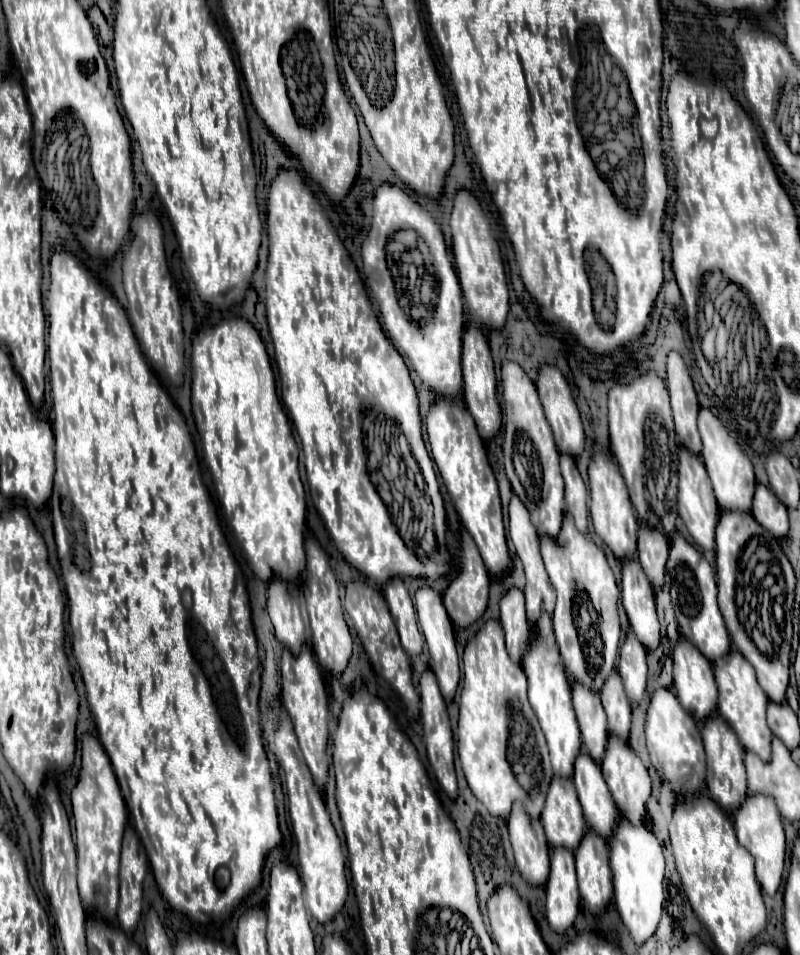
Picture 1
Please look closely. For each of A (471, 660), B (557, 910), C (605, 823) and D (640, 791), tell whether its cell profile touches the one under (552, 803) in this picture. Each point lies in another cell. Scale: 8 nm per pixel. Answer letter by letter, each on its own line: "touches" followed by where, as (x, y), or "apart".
A: touches (545, 796)
B: touches (563, 847)
C: touches (579, 802)
D: apart

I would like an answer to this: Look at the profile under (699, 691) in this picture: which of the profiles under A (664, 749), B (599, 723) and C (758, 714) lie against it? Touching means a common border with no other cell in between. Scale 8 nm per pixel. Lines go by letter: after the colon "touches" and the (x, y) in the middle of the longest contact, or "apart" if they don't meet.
A: touches (683, 706)
B: apart
C: touches (716, 687)

